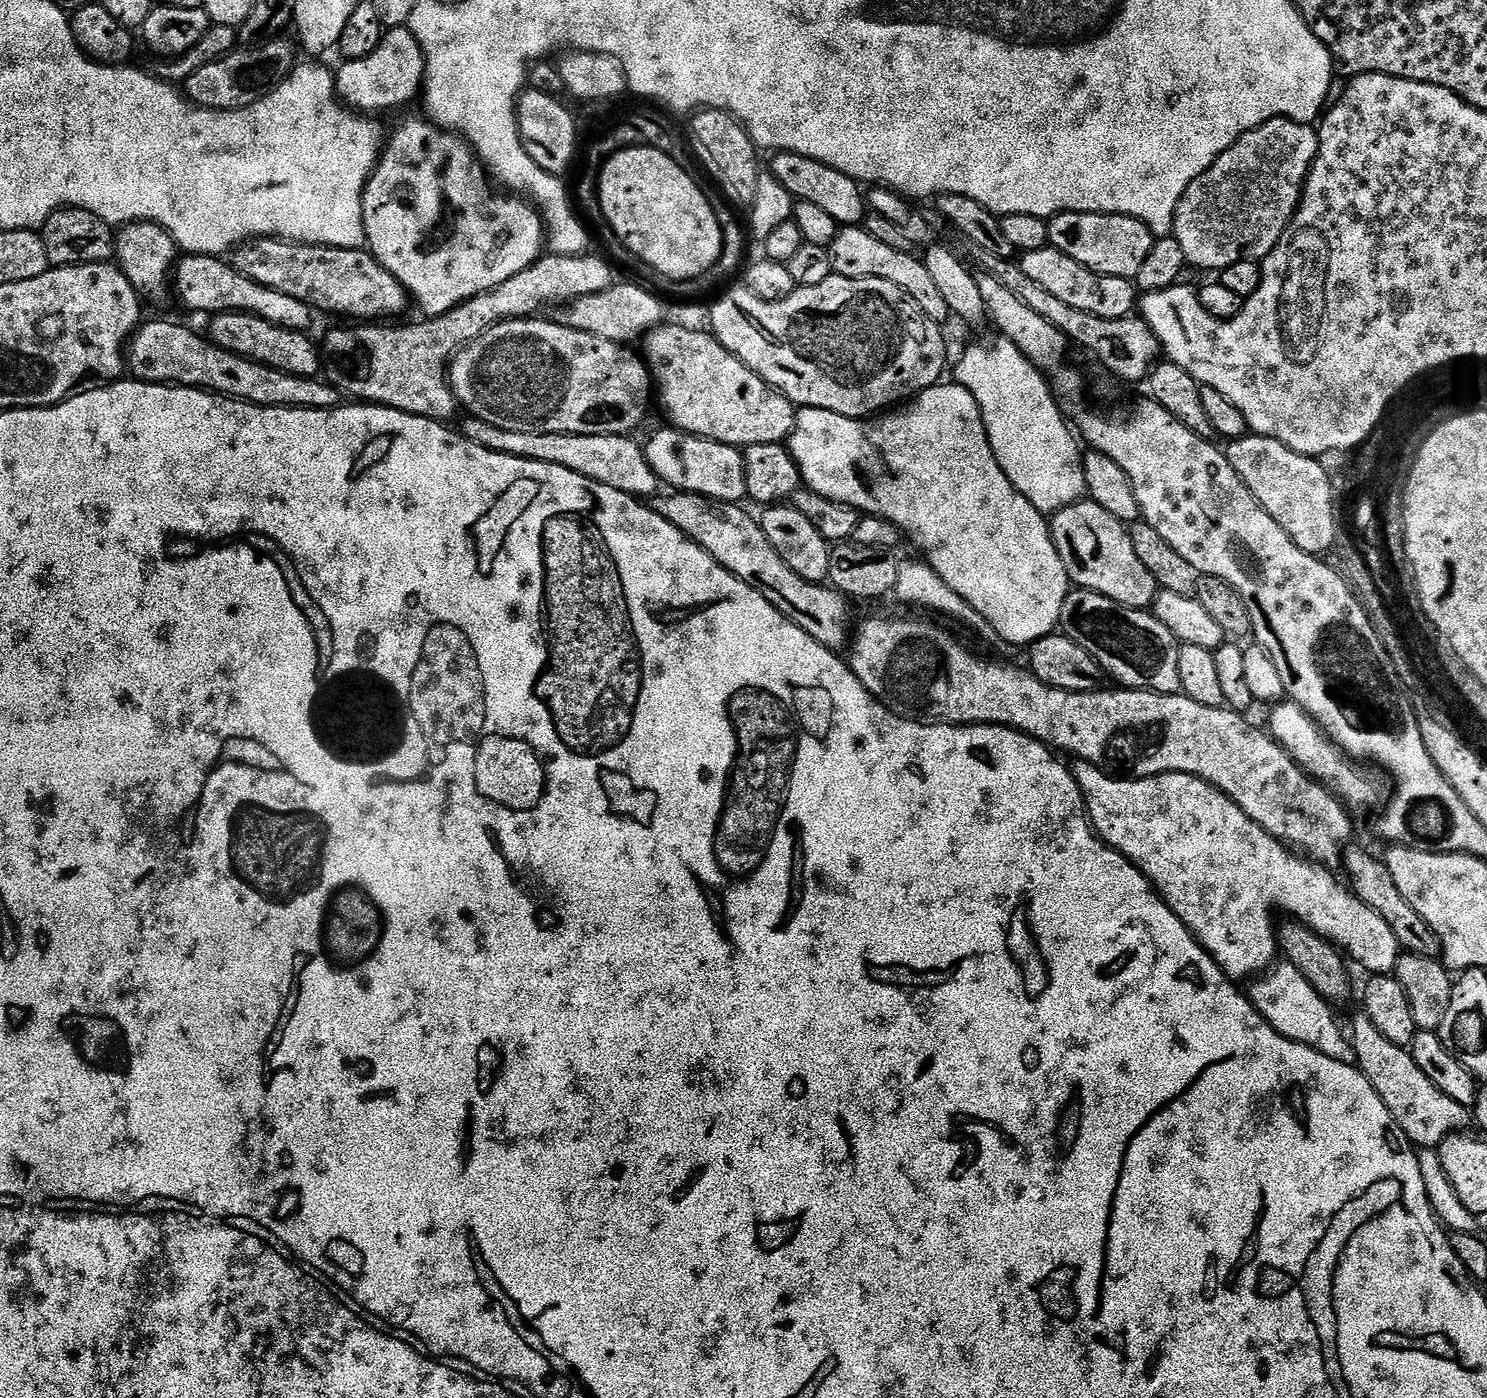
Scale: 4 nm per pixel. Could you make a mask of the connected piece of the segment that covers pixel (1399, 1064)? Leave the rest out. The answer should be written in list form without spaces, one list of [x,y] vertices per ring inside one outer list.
[[[1357,1014],[1353,1018],[1350,1039],[1356,1055],[1356,1067],[1363,1072],[1364,1077],[1374,1086],[1378,1098],[1382,1098],[1382,1102],[1386,1102],[1386,1110],[1390,1110],[1390,1114],[1396,1125],[1402,1130],[1402,1134],[1406,1134],[1408,1141],[1417,1149],[1439,1149],[1445,1136],[1469,1127],[1469,1109],[1463,1108],[1458,1102],[1454,1102],[1454,1098],[1446,1098],[1446,1094],[1442,1094],[1442,1090],[1438,1090],[1438,1086],[1434,1086],[1434,1082],[1430,1082],[1430,1078],[1426,1078],[1426,1074],[1422,1074],[1422,1069],[1418,1067],[1418,1062],[1414,1062],[1411,1051],[1402,1046],[1394,1046],[1394,1042],[1390,1042],[1390,1038],[1382,1038],[1382,1034],[1378,1034],[1374,1022],[1370,1022],[1368,1016]]]

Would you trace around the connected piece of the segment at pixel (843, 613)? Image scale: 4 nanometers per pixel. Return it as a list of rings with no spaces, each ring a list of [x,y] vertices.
[[[673,491],[668,494],[672,496],[664,495],[657,495],[651,501],[652,511],[658,513],[662,518],[666,518],[666,522],[670,522],[670,526],[682,530],[682,534],[689,536],[695,544],[702,546],[702,550],[709,552],[726,571],[734,574],[742,582],[746,582],[746,586],[758,590],[758,594],[762,594],[762,598],[766,598],[766,602],[770,602],[770,606],[774,606],[790,622],[794,622],[799,628],[806,630],[806,634],[810,634],[810,638],[814,638],[822,646],[838,650],[842,644],[849,643],[849,601],[831,586],[806,582],[802,578],[798,578],[798,574],[794,574],[794,570],[790,570],[790,566],[786,566],[786,562],[782,562],[782,558],[778,558],[778,550],[774,550],[774,546],[770,546],[759,519],[755,515],[751,516],[746,509],[740,508],[744,506],[739,503],[727,504],[721,500],[712,500],[709,496],[699,496],[693,492]]]

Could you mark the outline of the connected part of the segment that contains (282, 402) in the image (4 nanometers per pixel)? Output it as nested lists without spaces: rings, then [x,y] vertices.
[[[172,320],[141,323],[132,332],[126,348],[126,364],[128,360],[128,368],[132,371],[129,373],[147,384],[203,388],[238,400],[247,400],[250,404],[262,404],[266,408],[335,408],[341,403],[341,393],[323,379],[298,377],[268,368],[247,356],[228,352],[201,336]]]

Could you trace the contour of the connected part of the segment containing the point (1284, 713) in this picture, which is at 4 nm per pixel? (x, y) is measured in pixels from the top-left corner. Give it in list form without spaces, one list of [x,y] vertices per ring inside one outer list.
[[[1280,702],[1271,709],[1272,712],[1268,716],[1267,727],[1270,729],[1270,735],[1313,780],[1323,784],[1333,796],[1339,798],[1345,805],[1356,808],[1372,808],[1376,803],[1383,801],[1386,796],[1386,788],[1384,792],[1385,777],[1379,771],[1373,770],[1371,767],[1365,766],[1363,763],[1357,762],[1343,752],[1342,749],[1332,741],[1332,739],[1325,734],[1323,728],[1313,720],[1310,714],[1306,714],[1306,710],[1302,710],[1291,702]]]

